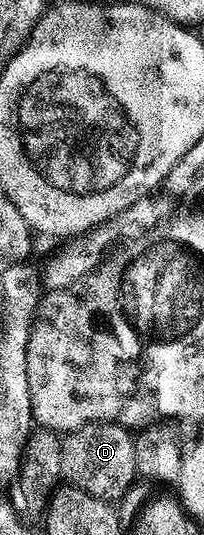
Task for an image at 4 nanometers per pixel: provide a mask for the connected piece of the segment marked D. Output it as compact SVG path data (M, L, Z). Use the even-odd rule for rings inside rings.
M88 423L77 431L70 431L61 439L63 469L66 484L78 487L91 497L116 504L129 491L133 479L138 478L135 463L134 436L117 423Z

